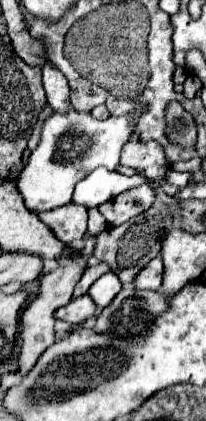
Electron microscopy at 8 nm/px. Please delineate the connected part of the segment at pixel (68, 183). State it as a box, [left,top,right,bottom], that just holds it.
[18,108,140,214]

